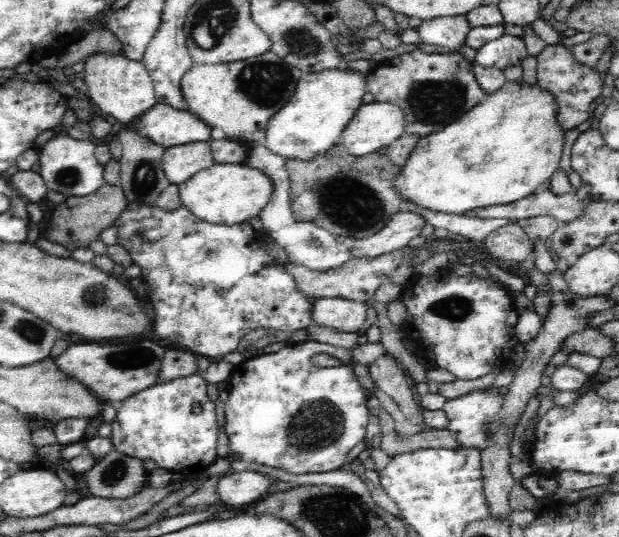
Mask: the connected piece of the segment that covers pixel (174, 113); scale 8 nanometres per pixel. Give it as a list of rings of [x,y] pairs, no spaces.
[[[164,103],[154,104],[130,124],[166,148],[195,141],[208,142],[215,136],[212,127],[196,114]]]

